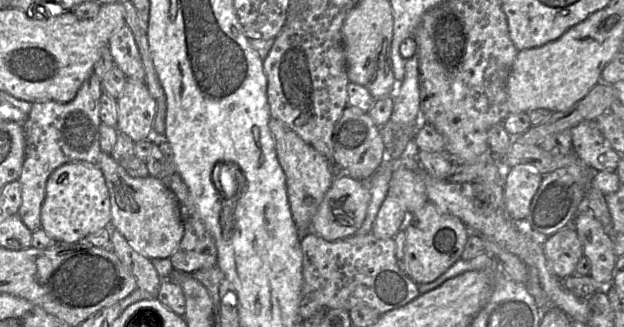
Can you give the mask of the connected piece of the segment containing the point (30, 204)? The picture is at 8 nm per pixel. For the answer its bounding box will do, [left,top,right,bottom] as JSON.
[17,73,102,232]

